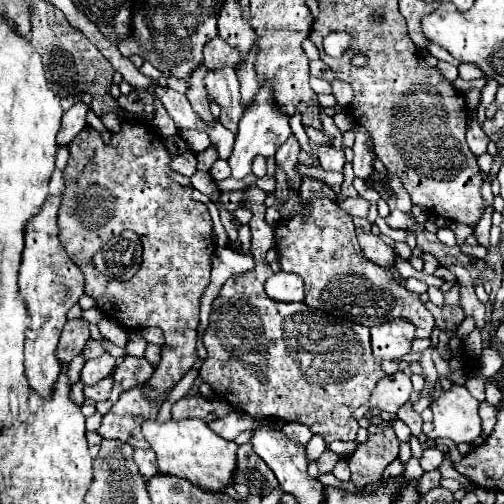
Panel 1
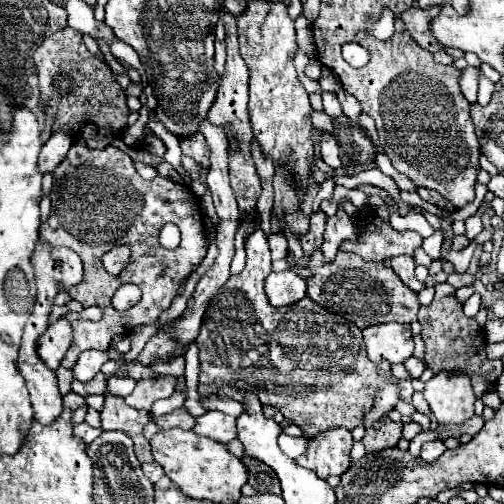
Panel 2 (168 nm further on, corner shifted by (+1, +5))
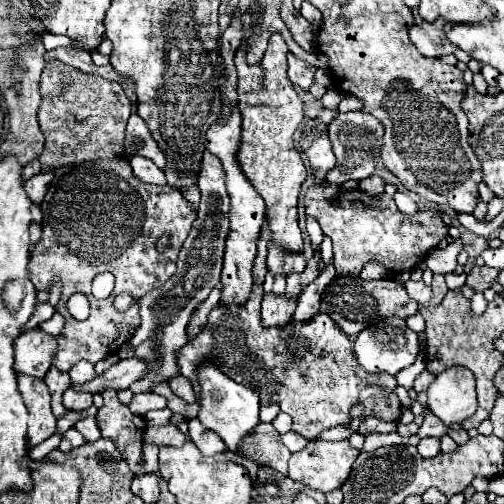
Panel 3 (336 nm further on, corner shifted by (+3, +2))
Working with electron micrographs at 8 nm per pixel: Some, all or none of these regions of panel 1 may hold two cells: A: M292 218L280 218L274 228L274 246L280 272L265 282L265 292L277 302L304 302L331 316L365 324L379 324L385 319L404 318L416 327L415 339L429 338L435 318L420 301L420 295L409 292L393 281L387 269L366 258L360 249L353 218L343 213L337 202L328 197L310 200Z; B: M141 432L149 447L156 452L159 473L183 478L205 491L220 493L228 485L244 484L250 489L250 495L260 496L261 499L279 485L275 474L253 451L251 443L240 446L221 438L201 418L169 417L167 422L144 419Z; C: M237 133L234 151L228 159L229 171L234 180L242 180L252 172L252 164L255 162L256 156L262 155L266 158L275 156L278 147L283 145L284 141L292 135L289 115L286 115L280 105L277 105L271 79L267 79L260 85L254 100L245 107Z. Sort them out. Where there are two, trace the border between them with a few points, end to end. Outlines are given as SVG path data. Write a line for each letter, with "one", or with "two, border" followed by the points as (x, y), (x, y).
A: two, border (282, 270), (295, 273), (302, 280), (303, 301)
B: two, border (239, 445), (236, 450), (236, 461), (231, 475), (230, 481), (232, 483)
C: one

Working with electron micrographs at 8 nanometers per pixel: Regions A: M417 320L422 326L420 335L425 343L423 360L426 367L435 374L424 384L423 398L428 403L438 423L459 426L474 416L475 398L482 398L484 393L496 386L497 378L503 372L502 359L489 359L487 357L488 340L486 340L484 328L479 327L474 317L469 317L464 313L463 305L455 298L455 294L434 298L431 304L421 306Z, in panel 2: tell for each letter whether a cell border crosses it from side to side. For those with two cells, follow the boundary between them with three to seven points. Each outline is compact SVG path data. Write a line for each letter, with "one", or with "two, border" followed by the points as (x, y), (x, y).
A: two, border (435, 374), (443, 369), (463, 372), (468, 377), (472, 391), (476, 396)

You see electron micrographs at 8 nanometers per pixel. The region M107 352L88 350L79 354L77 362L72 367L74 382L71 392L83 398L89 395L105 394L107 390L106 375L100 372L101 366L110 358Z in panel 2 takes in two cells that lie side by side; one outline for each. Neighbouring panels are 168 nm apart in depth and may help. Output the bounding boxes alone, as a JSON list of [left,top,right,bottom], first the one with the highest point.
[[71,350,110,383],[71,372,108,398]]

